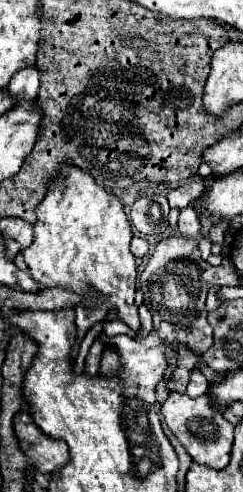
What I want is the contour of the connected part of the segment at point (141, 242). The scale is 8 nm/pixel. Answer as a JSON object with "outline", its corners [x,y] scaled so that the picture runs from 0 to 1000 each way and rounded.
{"outline":[[[556,480],[556,484],[539,488],[539,512],[547,512],[556,524],[588,524],[588,520],[605,520],[605,512],[613,512],[613,496],[605,496],[605,488]]]}

